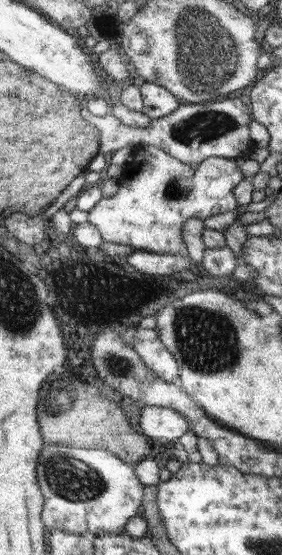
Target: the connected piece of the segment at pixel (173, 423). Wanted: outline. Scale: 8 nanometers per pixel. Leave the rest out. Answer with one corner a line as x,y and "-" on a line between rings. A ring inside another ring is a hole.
145,405
140,413
142,432
150,438
168,438
176,441
190,432
190,421
172,408

